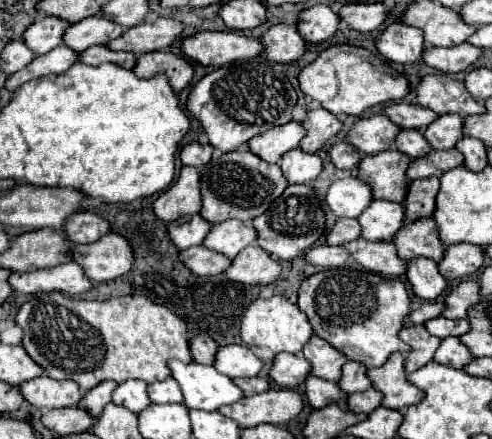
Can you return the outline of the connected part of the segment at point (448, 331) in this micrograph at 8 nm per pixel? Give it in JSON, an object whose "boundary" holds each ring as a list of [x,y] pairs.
{"boundary":[[[437,317],[433,321],[427,321],[425,327],[427,327],[429,333],[433,333],[439,339],[445,339],[445,337],[451,337],[451,335],[461,337],[463,333],[467,333],[471,329],[467,319],[457,321],[457,319],[447,319],[447,317]]]}

